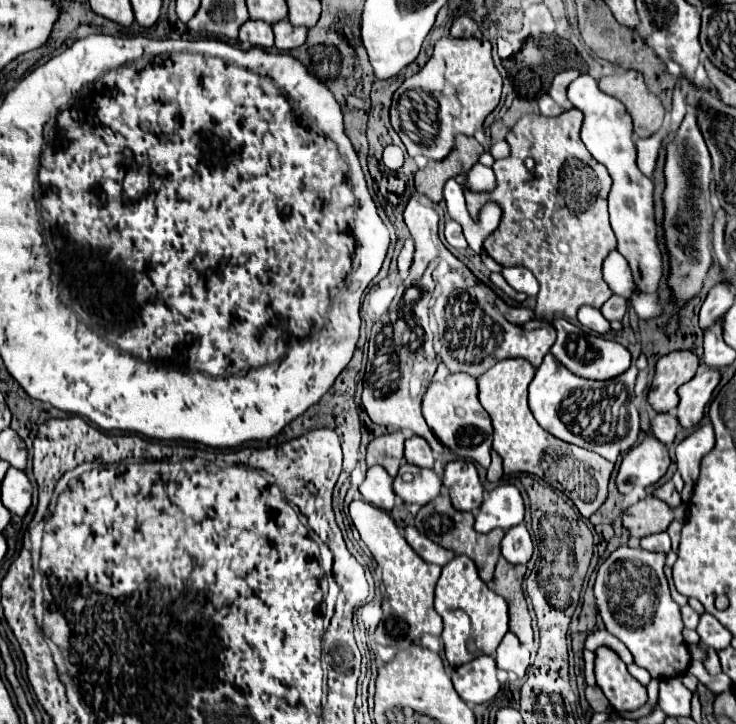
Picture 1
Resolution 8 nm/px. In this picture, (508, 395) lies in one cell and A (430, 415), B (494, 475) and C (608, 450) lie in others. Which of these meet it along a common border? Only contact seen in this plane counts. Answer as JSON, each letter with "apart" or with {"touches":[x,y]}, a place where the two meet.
{"A":{"touches":[485,411]},"B":{"touches":[501,459]},"C":{"touches":[554,435]}}

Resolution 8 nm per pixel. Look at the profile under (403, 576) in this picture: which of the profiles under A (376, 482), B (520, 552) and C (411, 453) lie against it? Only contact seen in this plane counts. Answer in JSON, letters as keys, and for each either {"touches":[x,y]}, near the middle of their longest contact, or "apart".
{"A":{"touches":[375,505]},"B":"apart","C":"apart"}

